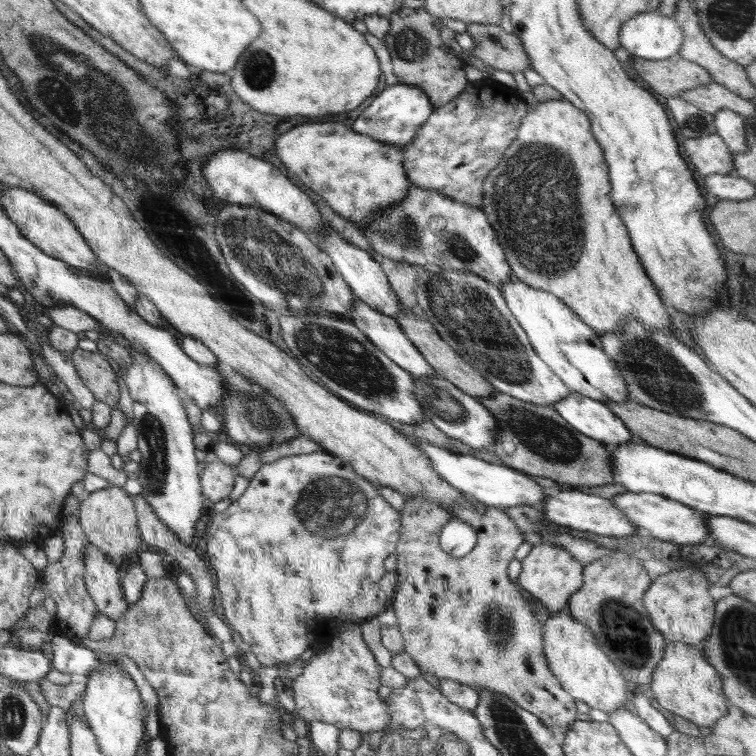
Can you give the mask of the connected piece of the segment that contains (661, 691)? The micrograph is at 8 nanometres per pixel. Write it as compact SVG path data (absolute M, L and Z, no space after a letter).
M668 642L662 660L654 669L650 686L652 696L664 710L693 722L697 727L714 729L717 720L727 715L728 700L723 693L720 675L710 666L705 653L700 653L694 644Z

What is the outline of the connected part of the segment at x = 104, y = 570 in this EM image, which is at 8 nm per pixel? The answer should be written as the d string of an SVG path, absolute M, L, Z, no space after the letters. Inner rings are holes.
M97 546L85 548L84 582L100 614L119 620L129 604L120 585L118 562L110 560Z

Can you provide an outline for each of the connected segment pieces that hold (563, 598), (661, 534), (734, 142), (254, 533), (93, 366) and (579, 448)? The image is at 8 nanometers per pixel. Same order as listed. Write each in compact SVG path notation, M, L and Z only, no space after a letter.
M552 543L534 545L526 558L521 561L518 584L538 598L551 614L560 614L569 598L583 585L583 564L576 560L565 548Z
M631 493L615 496L612 504L622 511L633 526L640 528L644 533L654 537L654 540L674 542L676 544L702 544L710 537L706 530L705 518L701 511L691 506L662 497L653 493Z
M722 109L713 114L714 126L723 141L733 153L745 153L747 149L745 137L745 120L733 110Z
M313 452L308 454L298 454L298 455L290 455L286 457L281 457L276 460L276 462L272 462L272 464L264 464L262 469L256 472L256 475L252 479L250 479L250 483L246 492L238 498L238 500L231 503L231 505L220 513L209 512L208 516L205 519L205 526L201 528L200 538L203 539L204 545L203 552L207 553L206 561L208 562L209 568L214 573L214 581L216 586L217 593L217 601L219 604L219 611L222 615L224 621L238 634L240 634L241 638L246 642L246 647L251 651L251 653L258 659L258 662L263 666L276 666L280 665L283 662L292 663L295 660L298 660L300 655L309 648L310 644L314 641L316 636L333 636L336 637L342 630L345 630L347 625L352 624L360 624L366 620L366 618L376 617L377 614L383 613L386 610L386 603L390 600L388 598L386 592L382 590L382 587L378 584L379 580L387 574L386 568L384 567L384 560L386 560L387 556L390 556L397 547L399 540L399 533L401 530L401 513L398 512L394 506L390 506L388 502L379 494L378 490L372 486L370 481L366 480L366 478L358 477L356 475L356 471L352 468L351 465L342 463L342 460L337 456L333 456L328 452Z
M77 348L71 354L75 369L83 383L93 392L97 400L108 406L118 405L120 389L118 375L114 372L105 356Z
M499 391L493 396L478 397L478 400L497 422L499 436L491 450L503 465L522 474L546 477L572 488L614 484L609 446L576 430L554 407L534 406Z

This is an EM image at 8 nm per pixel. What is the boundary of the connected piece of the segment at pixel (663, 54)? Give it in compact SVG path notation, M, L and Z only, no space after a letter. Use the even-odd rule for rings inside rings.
M653 12L636 14L621 26L620 47L633 56L662 60L678 54L684 40L674 18Z

